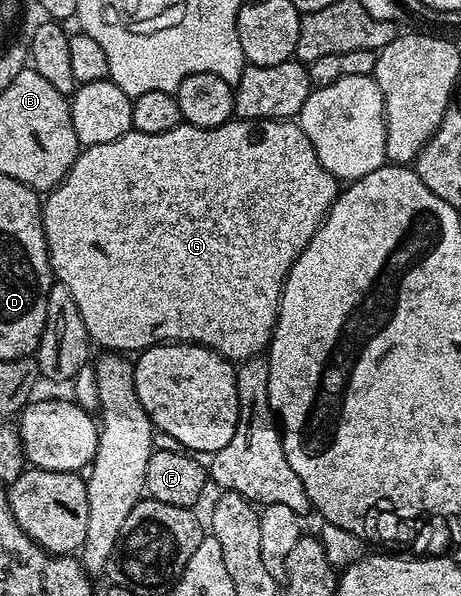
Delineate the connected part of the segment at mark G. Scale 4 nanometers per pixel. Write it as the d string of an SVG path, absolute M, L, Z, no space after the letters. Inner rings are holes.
M234 117L219 127L183 125L168 129L168 133L155 135L132 129L116 141L79 150L65 179L45 196L42 203L42 228L46 234L53 278L68 285L68 293L72 293L76 300L76 309L80 309L80 317L84 317L84 325L97 346L99 343L102 349L110 353L141 353L147 347L157 347L160 343L197 343L199 347L208 347L225 359L245 361L261 356L269 348L286 274L326 220L330 206L339 194L339 180L322 168L314 147L297 122Z

